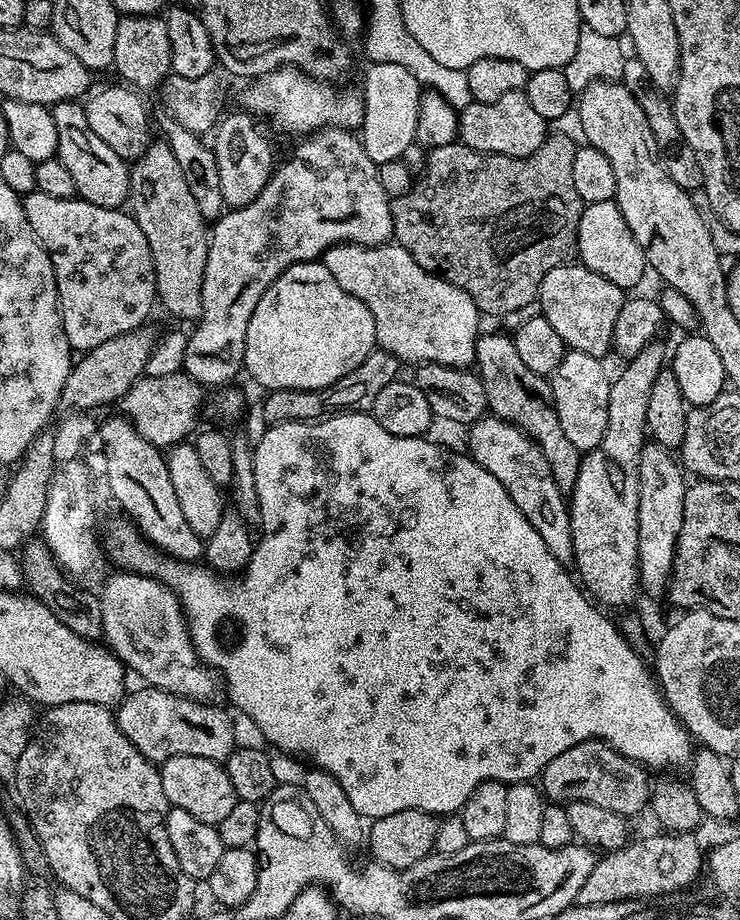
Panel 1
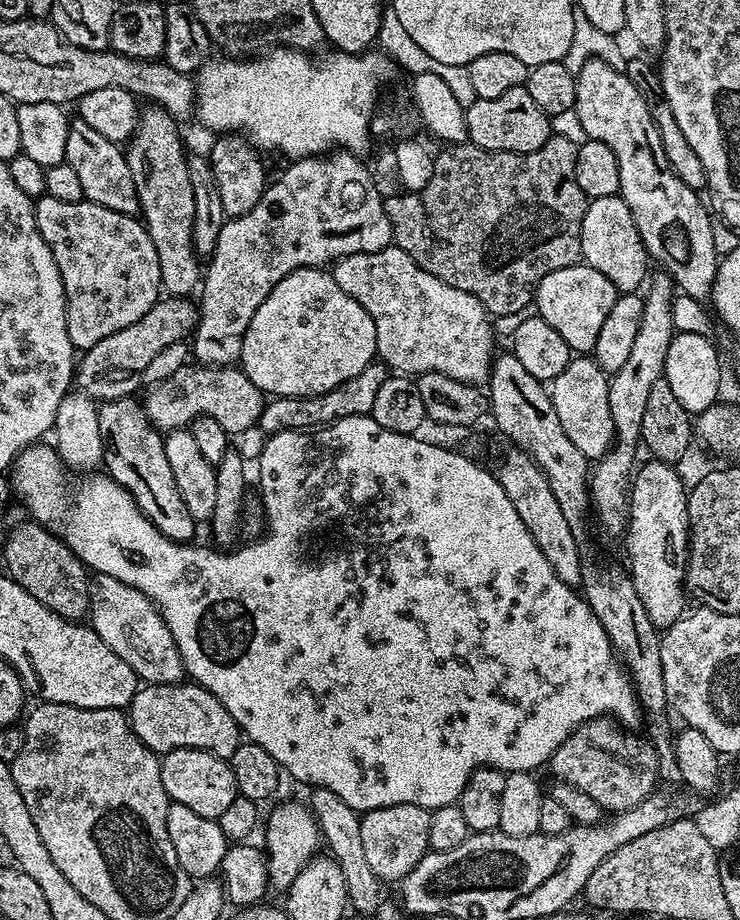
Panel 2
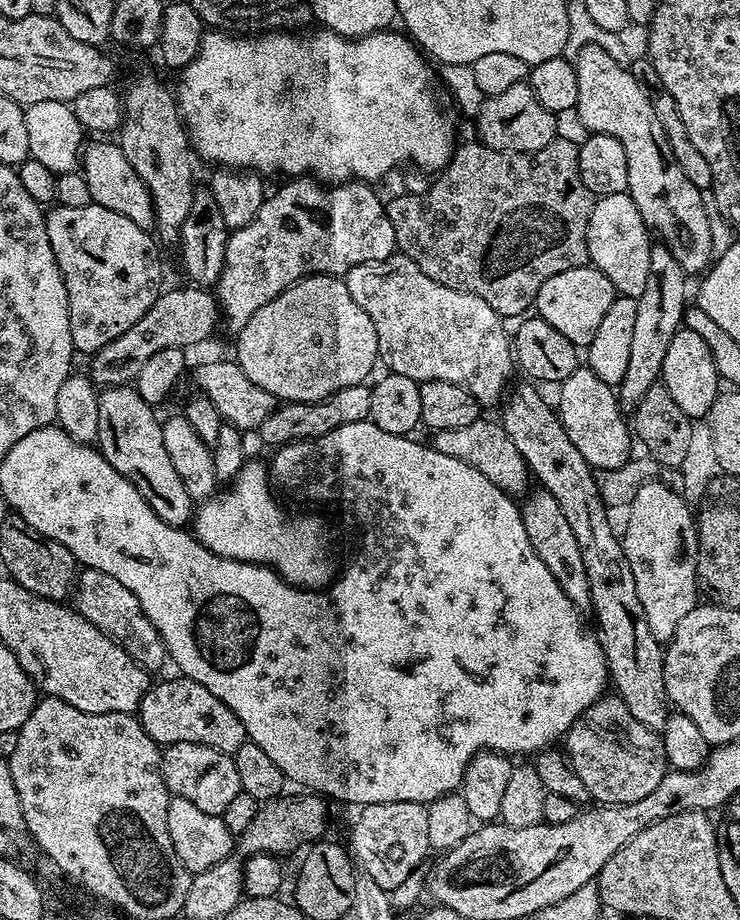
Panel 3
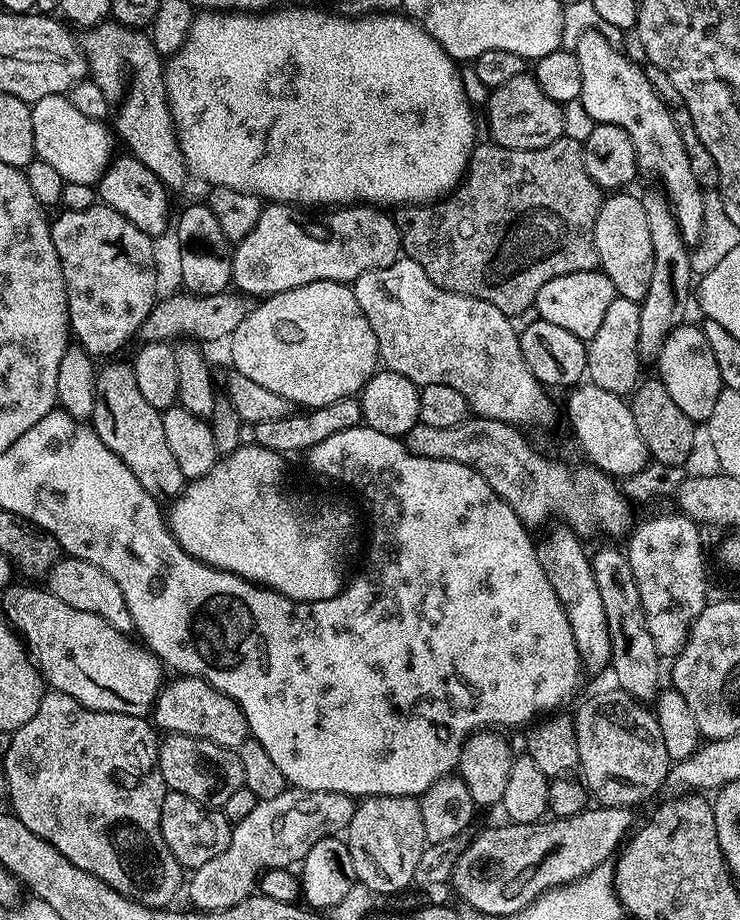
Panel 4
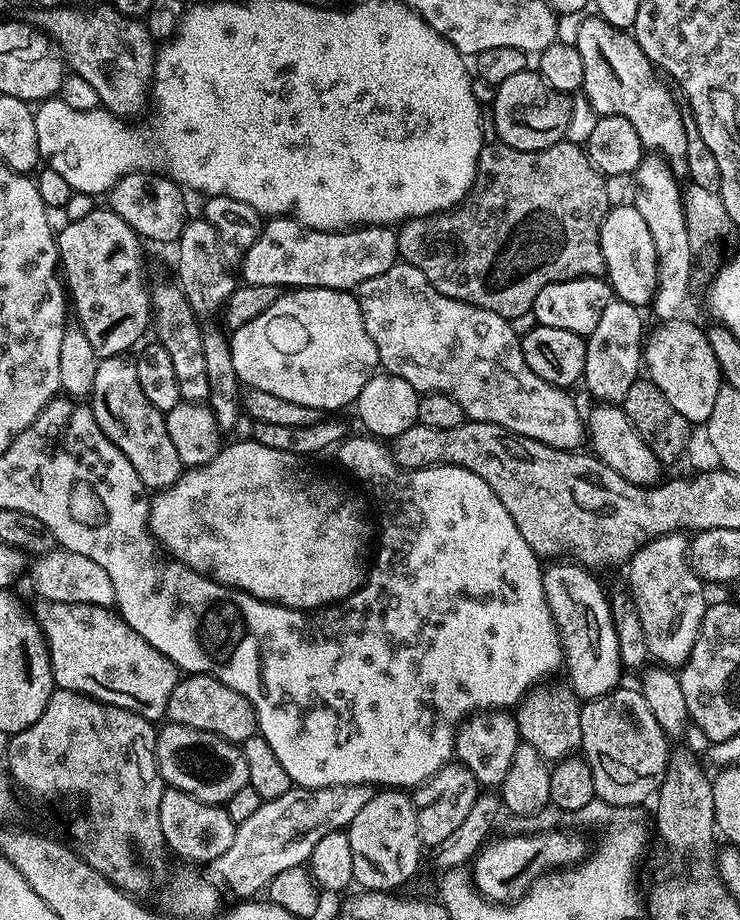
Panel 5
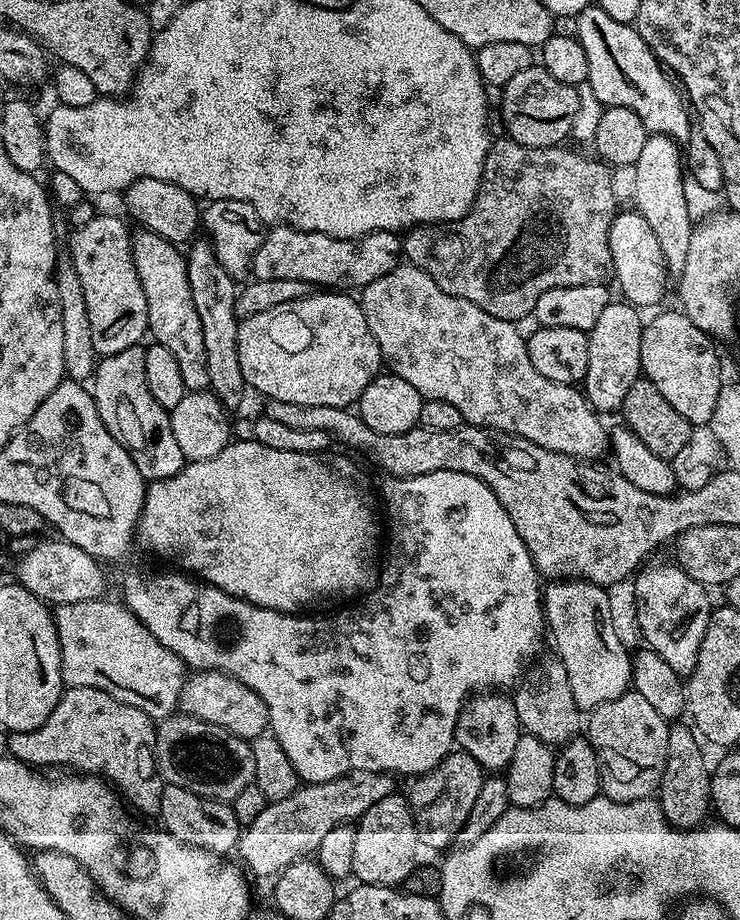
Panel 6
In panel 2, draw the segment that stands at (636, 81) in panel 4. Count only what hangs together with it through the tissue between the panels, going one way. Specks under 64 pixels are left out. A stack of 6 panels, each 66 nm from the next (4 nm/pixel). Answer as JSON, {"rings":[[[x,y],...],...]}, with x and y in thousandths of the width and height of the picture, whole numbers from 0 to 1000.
{"rings":[[[795,65],[781,76],[777,126],[793,151],[824,159],[830,172],[835,172],[835,211],[846,220],[846,224],[851,224],[857,246],[862,246],[862,254],[868,254],[868,263],[877,279],[882,284],[892,283],[893,289],[897,290],[893,292],[908,301],[909,310],[923,321],[947,328],[955,327],[968,309],[970,290],[970,277],[962,253],[964,236],[957,235],[958,227],[945,218],[942,205],[927,202],[927,198],[912,191],[897,177],[895,150],[889,150],[889,137],[884,137],[884,128],[878,124],[876,112],[868,107],[868,102],[862,102],[862,93],[857,93],[857,89],[851,89],[849,82],[839,75],[826,74],[812,65]]]}

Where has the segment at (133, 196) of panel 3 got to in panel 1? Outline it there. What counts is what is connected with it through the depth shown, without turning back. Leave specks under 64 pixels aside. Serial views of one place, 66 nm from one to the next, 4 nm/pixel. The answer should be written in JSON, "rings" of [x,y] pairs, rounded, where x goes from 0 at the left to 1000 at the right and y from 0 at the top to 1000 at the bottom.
{"rings":[[[80,109],[69,114],[68,121],[76,138],[76,170],[95,185],[95,193],[100,193],[103,213],[139,226],[162,226],[176,213],[174,179],[116,133],[114,113],[95,109]]]}

